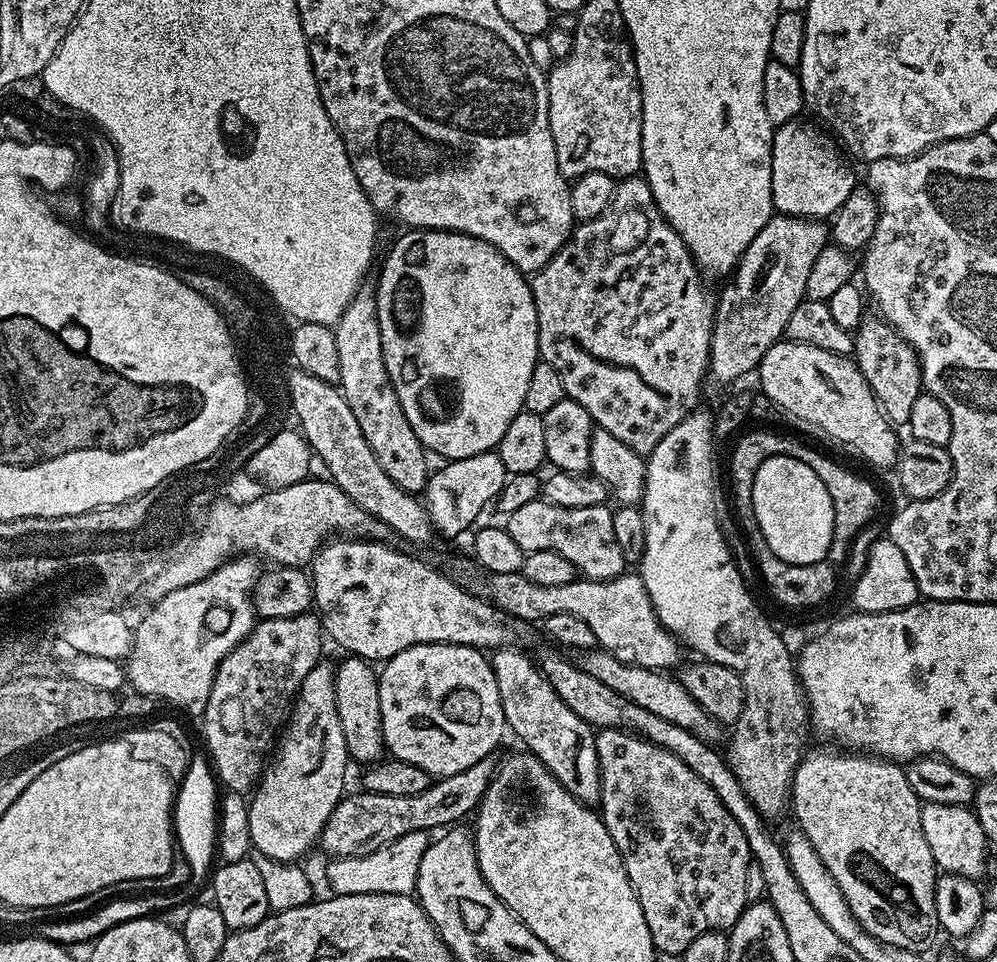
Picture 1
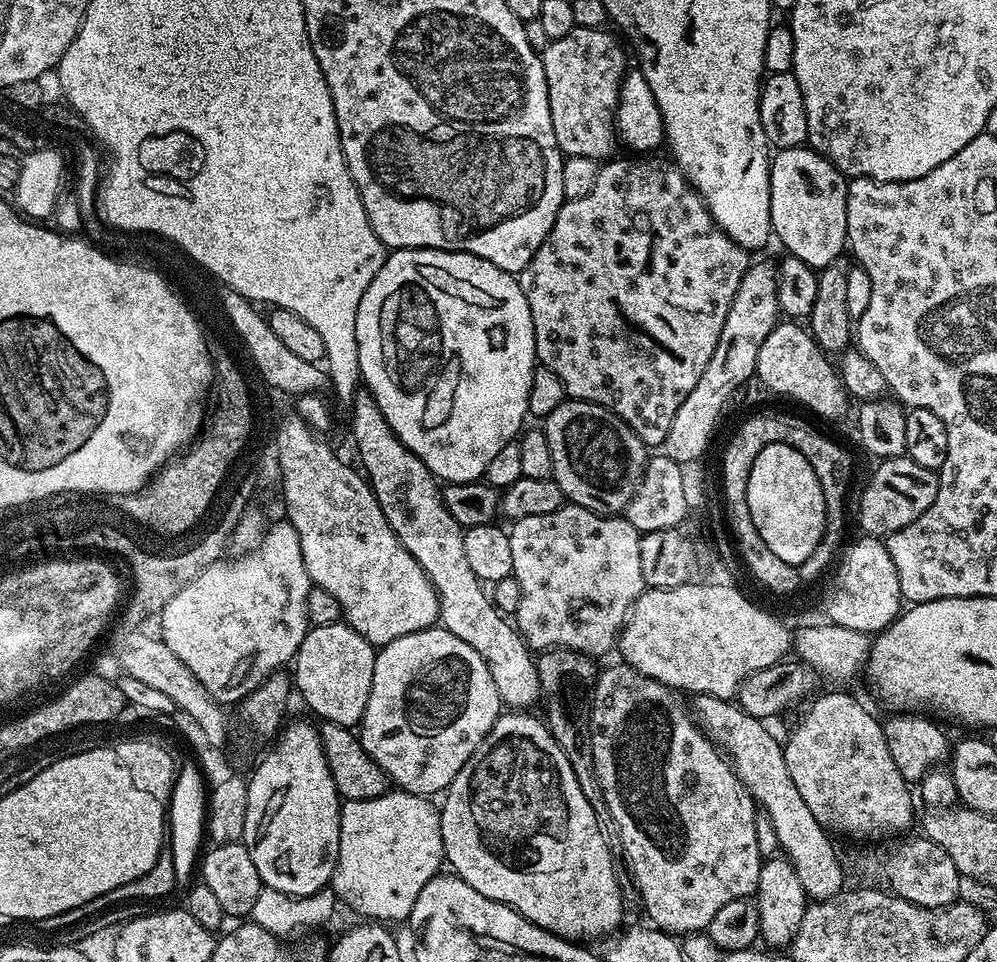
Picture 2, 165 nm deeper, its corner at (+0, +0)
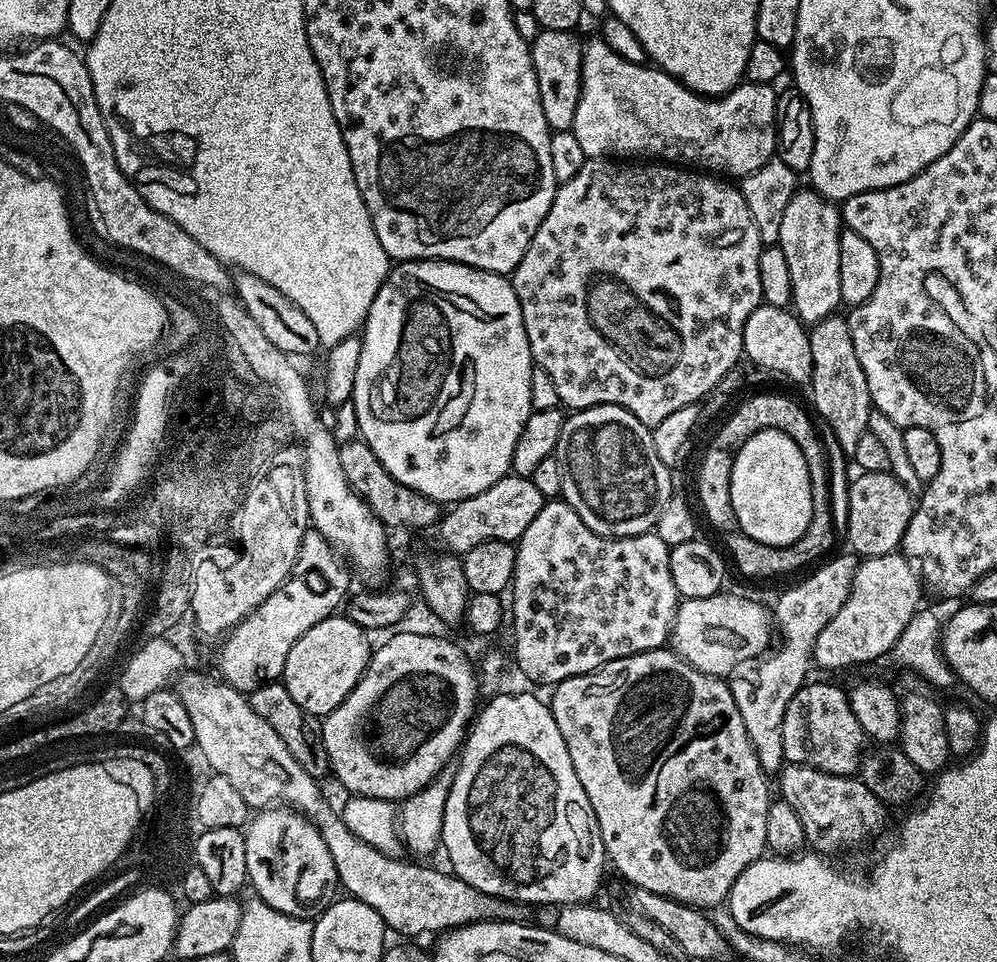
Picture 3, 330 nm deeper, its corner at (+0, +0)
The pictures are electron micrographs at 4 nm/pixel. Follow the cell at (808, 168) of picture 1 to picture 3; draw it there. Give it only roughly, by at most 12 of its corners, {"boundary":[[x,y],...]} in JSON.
{"boundary":[[798,190],[778,247],[791,307],[813,326],[841,307],[842,212]]}

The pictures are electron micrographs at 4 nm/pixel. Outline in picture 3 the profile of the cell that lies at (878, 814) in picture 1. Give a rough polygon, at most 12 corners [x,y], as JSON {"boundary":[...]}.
{"boundary":[[805,683],[782,718],[789,764],[851,776],[866,737],[848,693]]}

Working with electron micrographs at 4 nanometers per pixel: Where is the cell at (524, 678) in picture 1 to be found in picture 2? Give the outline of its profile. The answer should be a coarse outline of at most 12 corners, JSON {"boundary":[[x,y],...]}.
{"boundary":[[368,391],[352,440],[372,493],[478,654],[501,705],[540,699],[536,661],[470,570],[431,470]]}

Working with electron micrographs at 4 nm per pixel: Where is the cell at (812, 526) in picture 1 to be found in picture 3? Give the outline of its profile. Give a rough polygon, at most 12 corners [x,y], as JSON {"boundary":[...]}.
{"boundary":[[784,432],[736,452],[736,528],[786,547],[811,522],[810,474]]}

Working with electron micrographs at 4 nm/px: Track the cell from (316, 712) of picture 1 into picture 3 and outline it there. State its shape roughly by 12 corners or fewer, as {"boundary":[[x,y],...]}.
{"boundary":[[287,806],[244,832],[248,884],[315,918],[337,887],[320,829]]}

